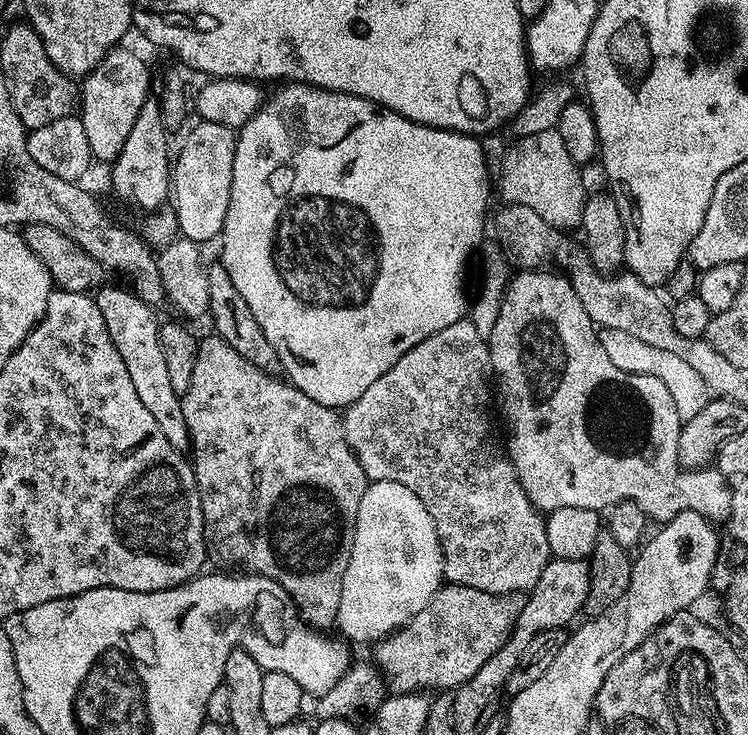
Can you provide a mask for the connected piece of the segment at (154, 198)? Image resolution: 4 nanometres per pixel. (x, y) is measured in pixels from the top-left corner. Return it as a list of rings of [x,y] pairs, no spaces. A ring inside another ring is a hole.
[[[149,98],[142,102],[142,110],[138,110],[138,119],[134,122],[134,130],[126,137],[126,146],[111,161],[112,188],[120,200],[141,208],[141,213],[152,214],[169,199],[170,196],[170,152],[168,156],[169,129],[162,122],[160,101]]]

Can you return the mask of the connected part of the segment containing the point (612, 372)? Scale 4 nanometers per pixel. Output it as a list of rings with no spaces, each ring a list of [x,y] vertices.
[[[520,270],[517,273],[517,276],[515,273],[509,279],[508,287],[504,290],[502,306],[498,310],[498,322],[494,322],[494,330],[490,330],[486,339],[494,384],[498,389],[500,412],[504,415],[505,422],[508,423],[506,451],[518,474],[518,482],[522,486],[522,490],[526,490],[533,506],[542,514],[562,510],[562,506],[582,506],[586,510],[600,512],[623,500],[635,500],[638,506],[642,506],[644,515],[648,517],[649,521],[655,522],[657,525],[665,524],[680,512],[697,512],[713,522],[727,521],[732,501],[732,484],[729,477],[724,476],[715,466],[685,468],[680,463],[678,438],[682,422],[678,418],[678,406],[674,406],[674,397],[670,395],[670,390],[666,390],[666,386],[662,386],[662,382],[658,382],[658,378],[618,370],[618,366],[614,366],[614,362],[610,362],[610,357],[602,347],[599,331],[593,324],[590,314],[586,314],[582,302],[578,302],[578,294],[574,294],[574,286],[568,281],[567,276],[556,270]]]

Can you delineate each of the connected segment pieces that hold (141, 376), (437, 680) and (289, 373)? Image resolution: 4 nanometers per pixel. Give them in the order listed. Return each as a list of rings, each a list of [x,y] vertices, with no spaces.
[[[104,286],[94,296],[98,310],[102,310],[102,318],[106,321],[106,330],[110,330],[110,342],[118,346],[118,354],[122,354],[126,362],[126,370],[134,381],[138,399],[142,401],[142,406],[146,406],[146,410],[150,410],[154,422],[158,422],[158,427],[162,429],[162,434],[166,434],[166,442],[170,442],[176,451],[187,453],[190,445],[180,405],[182,396],[174,390],[174,386],[170,386],[166,361],[162,355],[160,324],[152,313],[155,311],[146,302],[139,300],[135,292],[124,288]]]
[[[445,583],[408,624],[376,641],[374,663],[383,673],[387,691],[399,694],[428,690],[424,688],[447,690],[474,678],[508,640],[524,605],[524,597],[523,592],[499,596],[470,586]]]
[[[295,82],[277,88],[280,89],[265,99],[254,118],[241,124],[238,129],[229,206],[218,237],[218,260],[224,265],[226,274],[230,274],[230,282],[234,282],[238,294],[246,298],[250,314],[258,318],[262,334],[266,334],[270,346],[274,346],[283,375],[298,390],[302,390],[302,394],[314,398],[314,402],[343,410],[362,398],[362,394],[366,394],[366,390],[370,390],[370,386],[374,386],[374,382],[378,382],[378,378],[382,378],[382,374],[386,374],[386,370],[390,370],[390,366],[394,366],[402,354],[414,350],[418,342],[465,319],[470,308],[470,296],[464,293],[464,271],[468,268],[468,259],[471,256],[473,259],[478,245],[486,236],[484,211],[488,208],[490,179],[477,137],[419,124],[354,94],[331,92],[316,88],[313,84]]]

